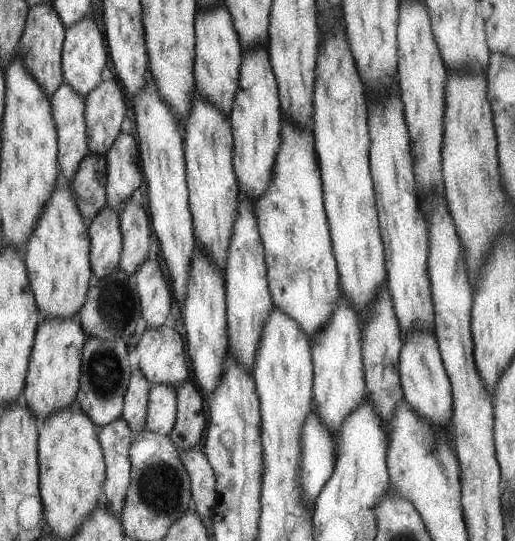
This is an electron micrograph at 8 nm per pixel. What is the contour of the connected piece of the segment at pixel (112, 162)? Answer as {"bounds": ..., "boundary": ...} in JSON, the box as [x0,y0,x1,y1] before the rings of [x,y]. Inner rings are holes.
{"bounds":[104,132,140,212],"boundary":[[[119,132],[105,154],[106,182],[104,208],[118,212],[122,202],[130,198],[132,192],[140,186],[140,165],[138,143],[133,132]]]}

